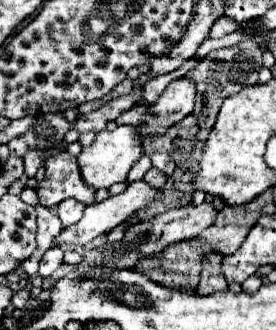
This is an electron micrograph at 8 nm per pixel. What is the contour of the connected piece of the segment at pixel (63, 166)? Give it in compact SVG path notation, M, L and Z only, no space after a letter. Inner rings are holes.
M65 149L45 159L45 181L37 189L41 205L49 209L69 197L91 205L95 203L95 193L97 191L83 181L77 159Z

